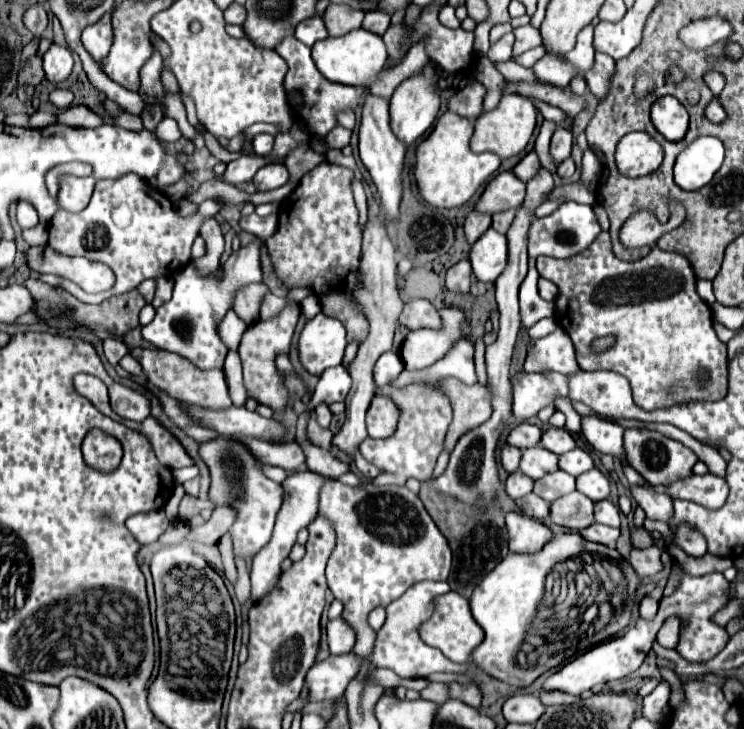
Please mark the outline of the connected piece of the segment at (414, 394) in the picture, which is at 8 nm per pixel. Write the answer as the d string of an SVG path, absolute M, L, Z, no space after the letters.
M408 384L402 388L384 386L376 388L376 394L388 396L396 404L400 412L398 428L388 438L364 438L360 442L362 456L382 470L382 476L390 476L392 482L404 484L408 478L416 478L420 482L430 480L436 460L444 450L444 438L452 422L452 404L448 396L444 396L444 392L432 384Z

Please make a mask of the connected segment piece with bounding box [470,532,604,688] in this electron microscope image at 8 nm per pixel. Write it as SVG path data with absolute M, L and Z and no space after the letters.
M566 532L566 534L556 534L538 554L526 556L526 554L514 554L510 552L488 576L484 576L484 580L474 588L472 596L470 596L470 610L474 620L478 622L478 626L484 630L484 640L482 644L472 652L472 660L474 664L488 676L506 682L510 686L518 686L518 688L526 688L530 686L540 674L544 674L546 670L562 664L564 660L568 660L572 656L572 650L550 658L544 666L534 666L534 668L526 668L520 670L516 666L516 654L524 642L524 636L530 628L530 622L534 620L534 614L538 610L538 604L544 596L544 580L548 576L548 572L554 568L554 564L564 562L568 558L574 558L582 552L590 552L590 554L602 554L604 546L594 544L584 540L578 532Z

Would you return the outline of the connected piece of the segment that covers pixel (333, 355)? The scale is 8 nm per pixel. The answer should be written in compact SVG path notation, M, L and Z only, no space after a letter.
M324 314L306 322L298 338L300 364L306 372L320 376L326 368L342 364L346 350L346 330L340 320Z

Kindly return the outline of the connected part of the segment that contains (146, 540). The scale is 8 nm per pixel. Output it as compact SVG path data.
M154 510L146 514L136 514L126 520L126 528L132 532L132 536L140 544L150 544L156 542L164 530L168 528L168 518L164 516L164 510Z

